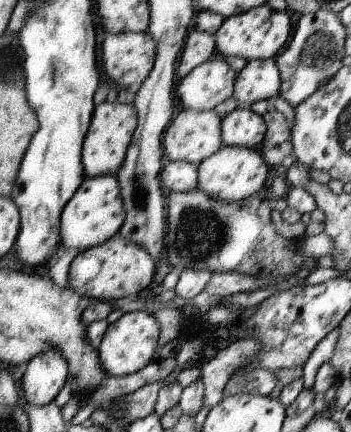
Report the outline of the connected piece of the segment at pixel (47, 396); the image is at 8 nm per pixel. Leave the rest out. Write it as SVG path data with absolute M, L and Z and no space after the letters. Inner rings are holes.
M58 349L34 357L23 367L19 380L24 399L32 405L48 405L54 402L68 378L68 363Z

